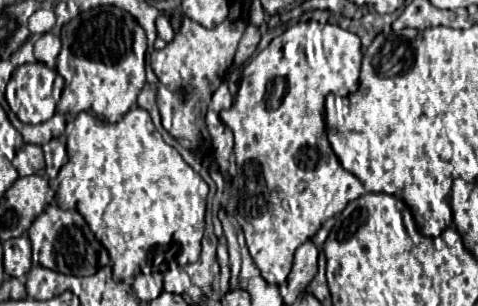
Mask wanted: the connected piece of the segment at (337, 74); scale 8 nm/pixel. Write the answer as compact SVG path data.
M318 21L298 22L298 42L302 42L302 62L286 60L286 42L272 42L272 48L250 59L244 67L240 79L240 90L230 110L220 112L220 120L234 134L234 158L236 158L236 178L240 184L240 200L236 210L236 220L246 234L246 244L254 264L258 266L262 278L270 284L282 284L292 268L292 256L300 244L312 238L324 220L340 214L348 202L362 196L366 190L362 182L344 170L326 138L324 124L324 98L330 93L346 97L358 90L363 53L361 41L356 34L342 30L336 24L320 24L322 46L306 42L306 34L314 30Z

